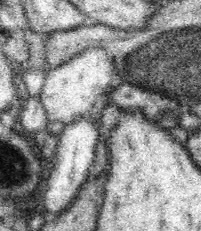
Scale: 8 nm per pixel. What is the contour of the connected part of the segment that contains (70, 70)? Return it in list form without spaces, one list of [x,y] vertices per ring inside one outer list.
[[[88,46],[86,50],[74,55],[68,62],[61,63],[56,68],[51,68],[45,76],[40,94],[47,120],[50,120],[50,122],[58,120],[64,125],[80,120],[82,116],[89,114],[96,98],[100,94],[104,94],[117,80],[117,77],[115,62],[102,46]]]

